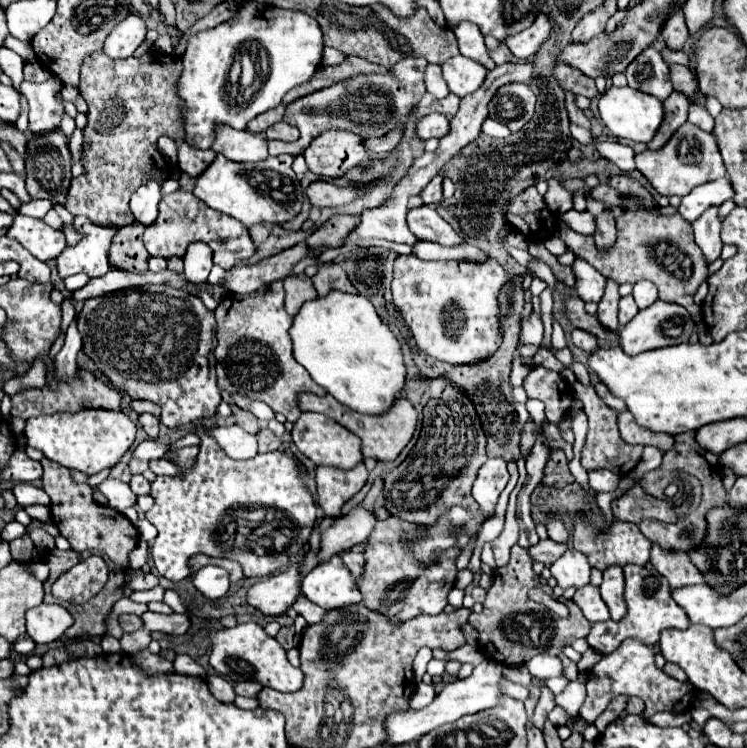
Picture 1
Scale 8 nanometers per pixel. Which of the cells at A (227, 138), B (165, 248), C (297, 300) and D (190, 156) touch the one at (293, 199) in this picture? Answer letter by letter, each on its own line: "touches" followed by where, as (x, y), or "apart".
A: touches (240, 162)
B: touches (218, 210)
C: apart
D: touches (206, 168)

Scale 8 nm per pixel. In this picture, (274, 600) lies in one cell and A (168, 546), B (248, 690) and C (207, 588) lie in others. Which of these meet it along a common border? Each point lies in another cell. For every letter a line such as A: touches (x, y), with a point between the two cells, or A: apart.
A: touches (277, 572)
B: apart
C: apart

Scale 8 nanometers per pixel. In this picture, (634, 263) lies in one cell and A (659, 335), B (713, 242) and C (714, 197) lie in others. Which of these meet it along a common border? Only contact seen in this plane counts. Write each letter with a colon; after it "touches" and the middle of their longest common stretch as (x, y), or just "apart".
A: touches (680, 306)
B: touches (697, 245)
C: touches (683, 218)

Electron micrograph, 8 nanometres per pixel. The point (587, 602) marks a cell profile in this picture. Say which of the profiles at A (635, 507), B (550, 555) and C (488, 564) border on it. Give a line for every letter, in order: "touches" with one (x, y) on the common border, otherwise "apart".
A: apart
B: apart
C: apart

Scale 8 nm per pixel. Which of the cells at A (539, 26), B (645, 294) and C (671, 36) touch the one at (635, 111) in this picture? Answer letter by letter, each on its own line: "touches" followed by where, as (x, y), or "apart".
A: apart
B: apart
C: apart

